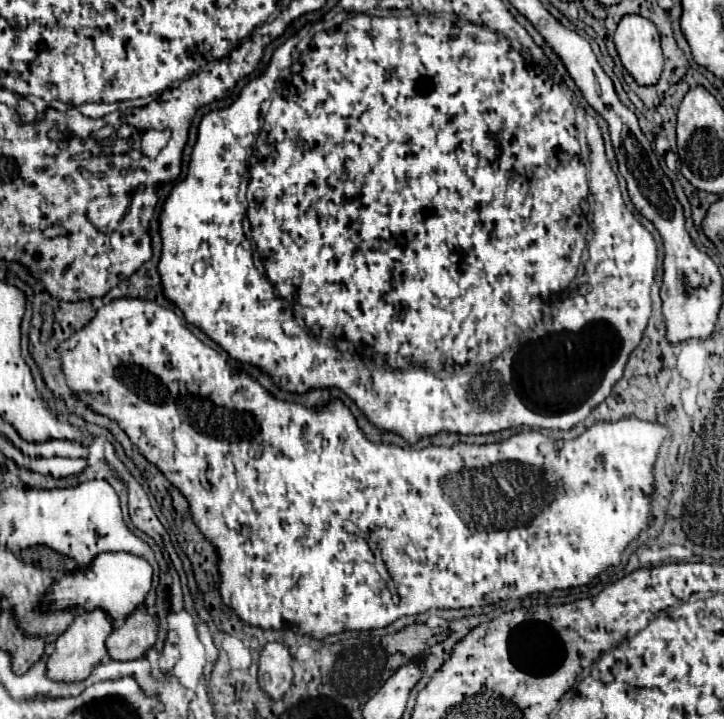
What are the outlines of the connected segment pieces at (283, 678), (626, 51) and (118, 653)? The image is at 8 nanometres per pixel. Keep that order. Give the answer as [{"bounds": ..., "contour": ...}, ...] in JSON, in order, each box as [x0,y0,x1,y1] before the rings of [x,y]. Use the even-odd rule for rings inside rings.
[{"bounds":[259,642,293,698],"contour":[[[269,642],[261,650],[259,684],[271,698],[283,698],[293,682],[291,654],[283,642]]]},{"bounds":[615,14,663,84],"contour":[[[639,14],[623,16],[615,32],[615,46],[623,66],[637,84],[657,84],[663,72],[663,54],[659,30],[651,20]]]},{"bounds":[107,606,157,660],"contour":[[[145,606],[137,608],[121,628],[107,638],[107,650],[113,660],[137,660],[157,642],[157,618]]]}]

